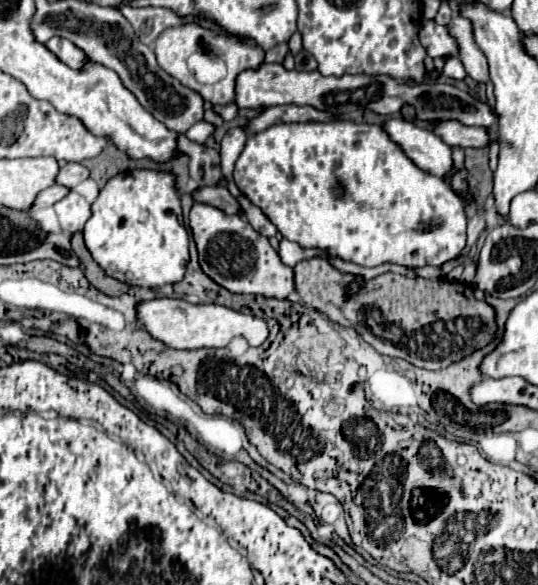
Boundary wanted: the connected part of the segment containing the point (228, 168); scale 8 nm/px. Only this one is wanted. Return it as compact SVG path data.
M241 126L231 128L231 130L225 134L225 138L221 140L221 168L223 168L223 176L225 176L227 182L229 182L227 188L229 188L229 192L231 192L235 198L239 198L241 192L239 192L239 188L233 184L231 172L233 172L233 164L235 164L239 152L241 152L243 146L245 146L245 140L247 140L247 134L245 134L245 130L243 130Z

